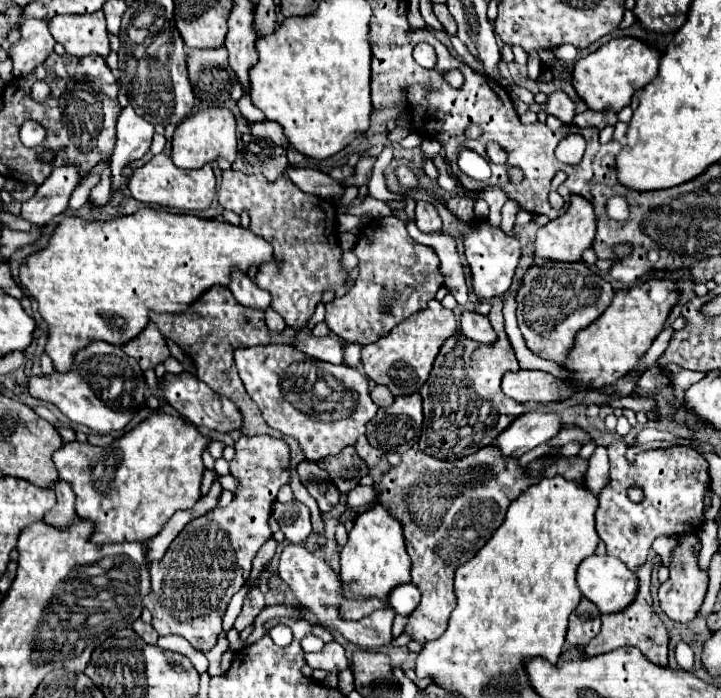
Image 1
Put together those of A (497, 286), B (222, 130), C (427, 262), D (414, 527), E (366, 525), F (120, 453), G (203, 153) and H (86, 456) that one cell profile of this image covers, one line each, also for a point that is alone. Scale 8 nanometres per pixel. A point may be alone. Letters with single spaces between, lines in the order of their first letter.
A
B G
C
D
E
F H

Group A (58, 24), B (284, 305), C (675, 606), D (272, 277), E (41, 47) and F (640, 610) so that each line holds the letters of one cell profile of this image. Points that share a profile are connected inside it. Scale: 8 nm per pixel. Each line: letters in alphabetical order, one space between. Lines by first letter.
A
B D
C
E
F

